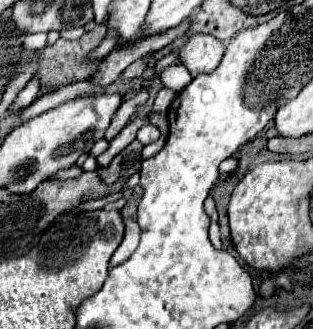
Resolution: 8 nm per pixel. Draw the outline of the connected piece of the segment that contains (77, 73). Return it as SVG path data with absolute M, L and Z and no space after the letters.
M98 24L92 32L86 32L78 40L60 38L56 44L46 46L38 60L40 68L36 72L42 80L38 96L80 80L88 80L96 72L100 60L84 62L84 58L102 42L104 36L106 28L104 24Z

